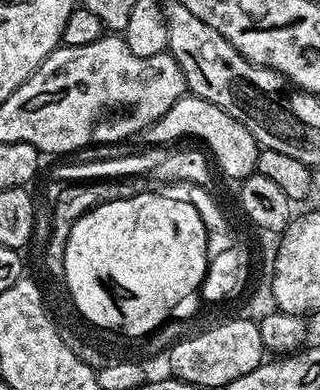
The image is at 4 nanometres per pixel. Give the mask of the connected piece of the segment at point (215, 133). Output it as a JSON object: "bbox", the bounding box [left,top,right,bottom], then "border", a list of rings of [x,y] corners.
{"bbox":[141,93,258,180],"border":[[[189,93],[182,96],[176,105],[172,105],[170,110],[163,113],[162,118],[157,119],[154,124],[148,125],[141,132],[141,136],[146,138],[147,144],[150,145],[169,145],[177,139],[196,139],[203,143],[205,150],[218,162],[217,170],[221,174],[232,174],[241,180],[247,179],[252,169],[258,166],[258,142],[248,133],[248,129],[244,129],[240,125],[240,121],[236,121],[232,117],[228,117],[228,113],[224,113],[224,109],[220,109],[216,105],[212,105],[208,101],[204,101],[199,95],[191,95]]]}

